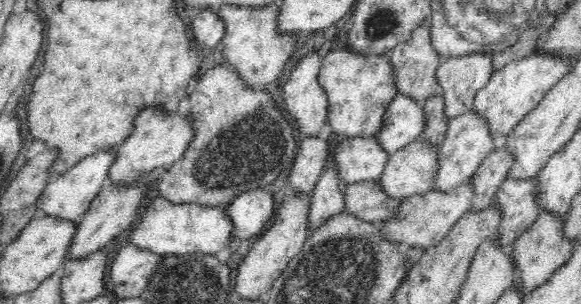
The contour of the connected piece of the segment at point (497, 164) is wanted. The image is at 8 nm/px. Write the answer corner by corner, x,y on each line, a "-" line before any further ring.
501,149
484,159
476,169
473,180
473,208
486,208
497,196
507,170
515,161
515,153

